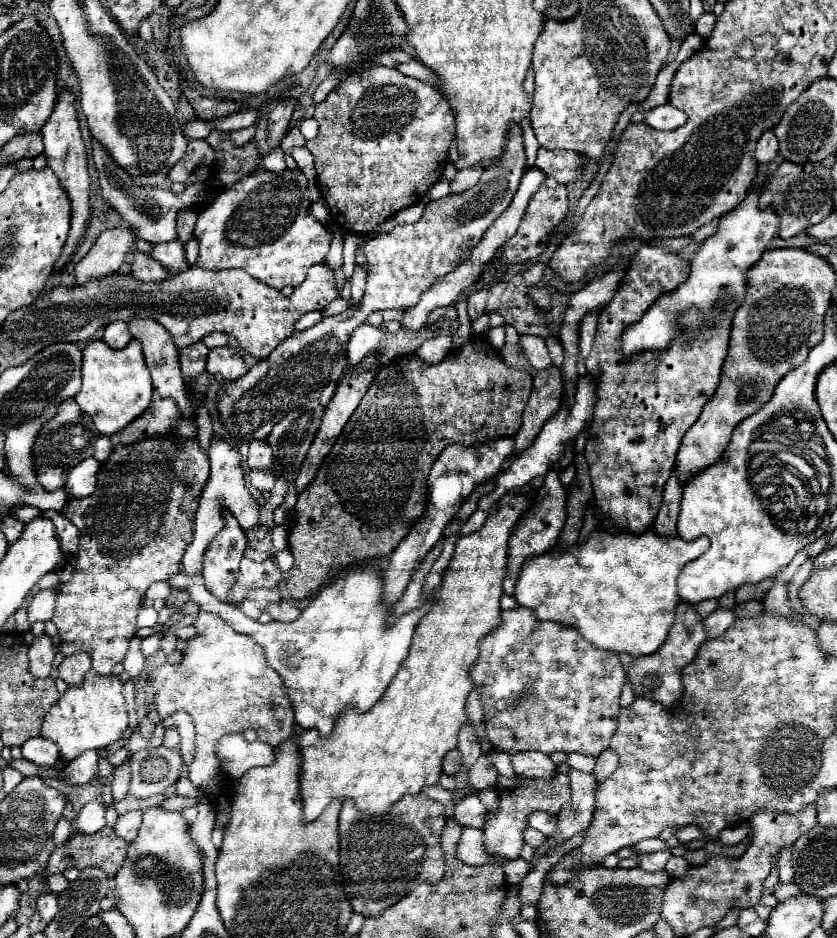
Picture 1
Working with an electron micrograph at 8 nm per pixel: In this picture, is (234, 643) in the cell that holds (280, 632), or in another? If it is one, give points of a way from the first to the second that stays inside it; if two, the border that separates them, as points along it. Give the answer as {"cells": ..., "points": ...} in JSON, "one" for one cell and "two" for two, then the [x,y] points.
{"cells":"two","points":[[220,620],[226,621],[237,633],[251,636],[251,639],[254,639],[255,643],[258,643],[264,649],[265,657],[267,658],[269,664]]}

